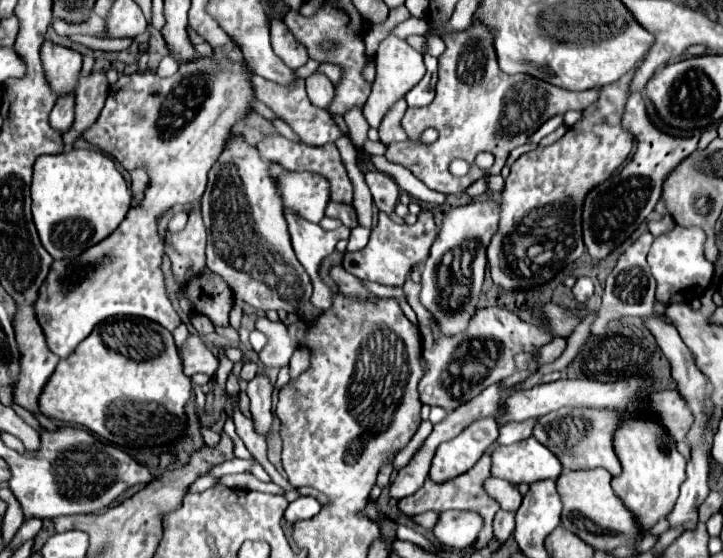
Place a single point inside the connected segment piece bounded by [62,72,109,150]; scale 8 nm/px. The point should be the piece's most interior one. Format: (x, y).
(90, 95)

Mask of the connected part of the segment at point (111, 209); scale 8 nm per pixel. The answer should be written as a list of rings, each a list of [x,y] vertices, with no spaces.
[[[71,150],[39,156],[31,182],[33,222],[43,248],[55,258],[71,258],[105,240],[127,216],[131,194],[115,162],[99,150]]]

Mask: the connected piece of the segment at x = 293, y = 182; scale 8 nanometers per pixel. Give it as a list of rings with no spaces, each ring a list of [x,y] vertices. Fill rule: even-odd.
[[[289,172],[279,178],[283,204],[309,222],[319,222],[329,204],[329,182],[315,172]]]

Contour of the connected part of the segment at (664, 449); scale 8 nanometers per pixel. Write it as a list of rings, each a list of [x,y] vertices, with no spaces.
[[[641,414],[641,418],[621,424],[615,432],[615,452],[623,472],[611,480],[617,498],[635,516],[635,524],[647,534],[659,518],[665,518],[679,496],[679,486],[685,480],[685,458],[677,452],[675,440],[657,426],[655,420]]]

